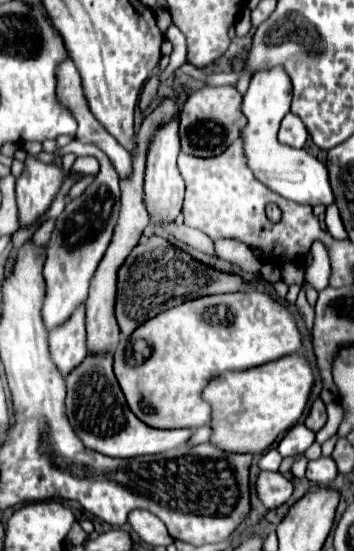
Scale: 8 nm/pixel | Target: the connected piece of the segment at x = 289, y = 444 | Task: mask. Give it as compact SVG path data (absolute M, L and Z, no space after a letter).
M296 423L278 443L278 451L282 457L290 457L290 455L300 455L304 453L310 445L314 443L314 433L304 425L304 423Z

